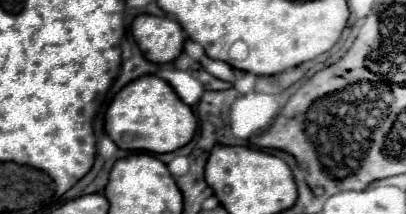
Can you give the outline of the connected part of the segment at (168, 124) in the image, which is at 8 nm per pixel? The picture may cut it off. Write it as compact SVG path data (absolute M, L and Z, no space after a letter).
M142 76L134 82L130 82L128 86L124 86L116 94L114 102L110 104L110 108L106 112L106 132L122 150L146 150L146 152L154 152L154 154L164 154L164 152L174 152L192 140L192 136L196 132L196 116L194 116L192 108L176 96L174 88L168 82L160 80L158 76Z

